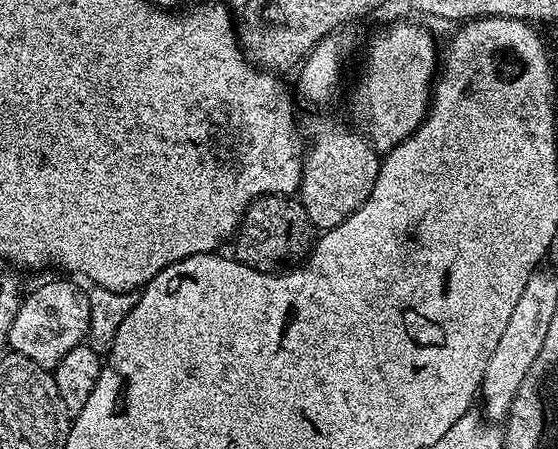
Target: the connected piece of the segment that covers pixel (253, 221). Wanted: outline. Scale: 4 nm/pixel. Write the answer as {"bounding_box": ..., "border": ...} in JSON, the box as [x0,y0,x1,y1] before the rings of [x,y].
{"bounding_box":[231,194,315,272],"border":[[[264,194],[262,198],[257,198],[247,208],[245,219],[241,222],[241,227],[237,230],[235,241],[232,243],[231,254],[237,261],[254,266],[256,270],[277,272],[290,264],[297,264],[308,258],[314,245],[315,227],[310,222],[301,201],[288,194]]]}

